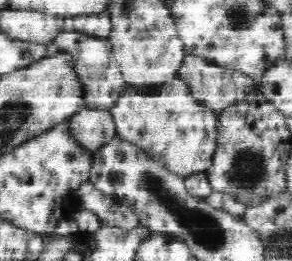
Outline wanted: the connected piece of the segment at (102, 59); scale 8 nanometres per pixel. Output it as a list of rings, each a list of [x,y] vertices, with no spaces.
[[[67,30],[59,35],[55,44],[61,46],[63,53],[69,52],[73,71],[82,89],[83,106],[87,109],[111,109],[119,99],[125,86],[118,62],[112,56],[112,44],[107,38],[95,38],[81,32]]]

